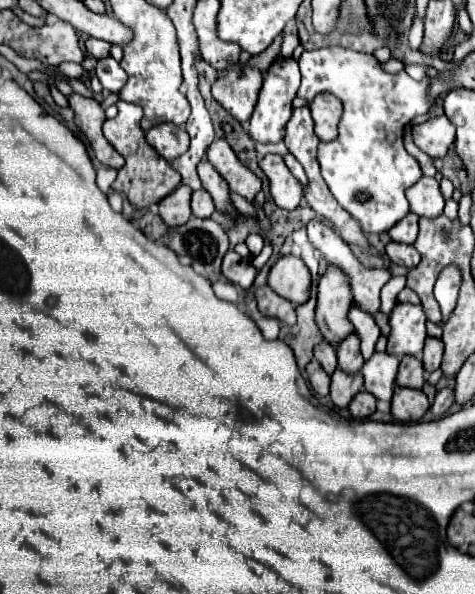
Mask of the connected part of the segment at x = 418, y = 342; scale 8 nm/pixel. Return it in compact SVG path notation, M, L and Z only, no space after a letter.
M396 304L392 314L390 314L390 338L388 338L388 354L420 354L424 348L424 340L426 340L426 314L424 308L412 306L412 304Z

